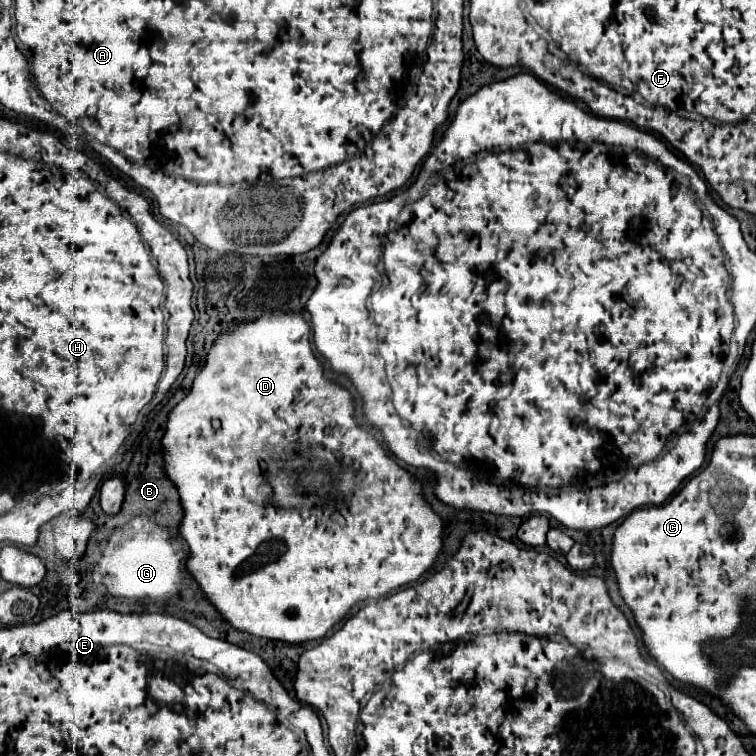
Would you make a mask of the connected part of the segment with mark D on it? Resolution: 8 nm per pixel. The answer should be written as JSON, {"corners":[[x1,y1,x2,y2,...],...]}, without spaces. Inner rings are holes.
{"corners":[[296,312,268,314,268,318,260,318,260,322,250,322,248,326,232,326,232,330,226,330,210,348,208,360,204,368,200,370,200,374,196,376,190,394,180,404,176,404,174,410,170,412,168,428,162,438,162,448,164,448,166,474,178,486,182,508,184,508,180,534,186,542,190,542,188,570,200,584,200,590,206,594,206,598,218,608,218,612,226,618,226,622,230,622,236,630,248,632,252,636,264,636,270,640,290,642,290,644,322,638,336,622,340,622,348,614,348,610,356,602,376,600,384,596,386,592,394,592,400,586,416,582,434,564,442,548,442,526,444,524,422,498,423,488,431,482,431,476,421,476,417,479,410,472,402,470,386,454,386,450,370,436,366,428,356,426,356,420,352,420,354,418,352,414,354,414,354,402,350,394,342,386,338,386,336,382,324,376,322,364,318,362,318,358,314,356,310,348,310,326],[277,472,280,484,288,484,291,479,297,480,297,484,305,484,305,490,313,492,302,494,302,508,280,508,272,502,274,492,270,479,272,473]]}

